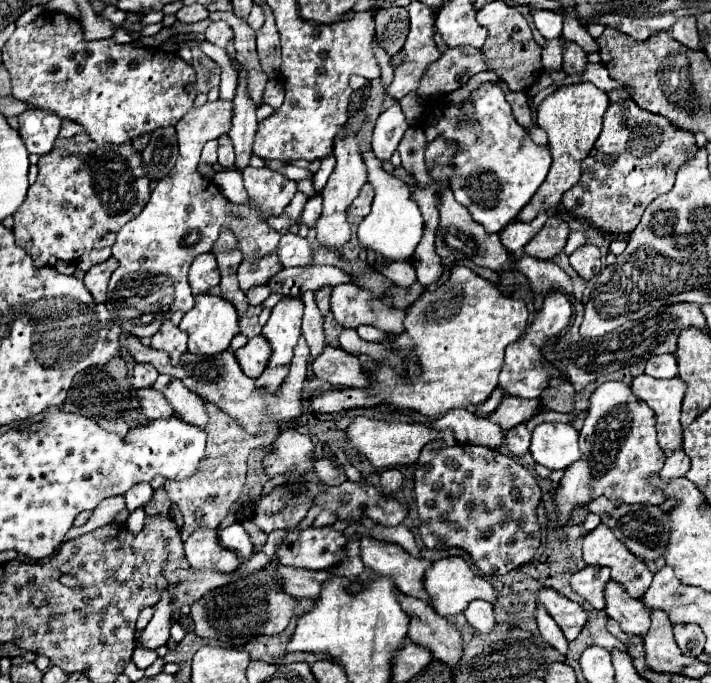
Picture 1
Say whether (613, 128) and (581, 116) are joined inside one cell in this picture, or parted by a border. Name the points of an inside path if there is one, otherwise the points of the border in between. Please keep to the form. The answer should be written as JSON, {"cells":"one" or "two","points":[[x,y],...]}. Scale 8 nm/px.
{"cells":"two","points":[[563,195],[580,181],[581,161],[591,152],[592,146],[596,143],[603,128],[604,114],[611,104]]}

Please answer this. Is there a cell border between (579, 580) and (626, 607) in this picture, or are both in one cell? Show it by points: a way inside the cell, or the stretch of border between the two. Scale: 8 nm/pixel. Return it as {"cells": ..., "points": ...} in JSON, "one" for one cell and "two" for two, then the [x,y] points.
{"cells":"two","points":[[604,609],[604,588],[605,585],[611,579]]}

